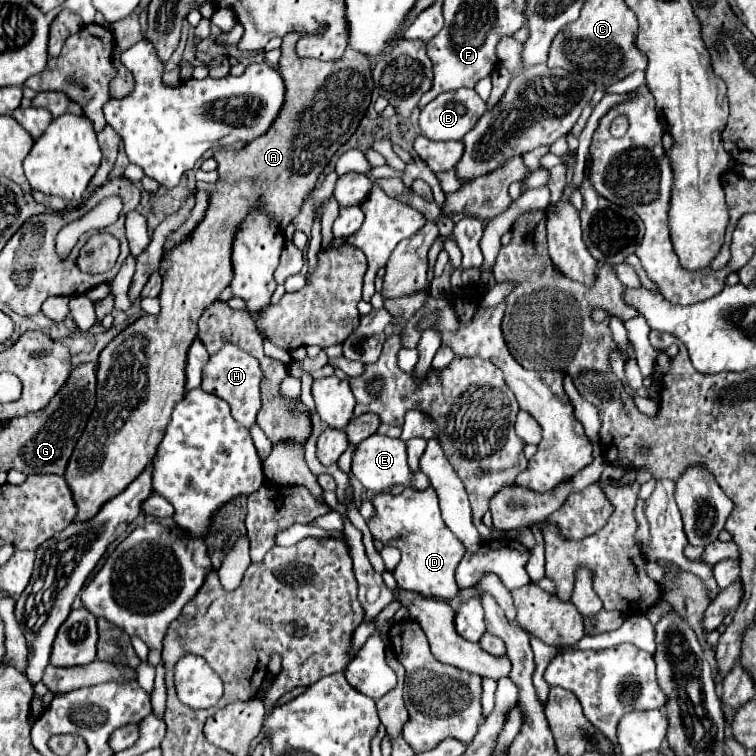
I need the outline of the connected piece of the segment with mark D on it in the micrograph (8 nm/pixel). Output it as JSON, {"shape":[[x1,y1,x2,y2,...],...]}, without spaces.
{"shape":[[429,485,423,491,405,487,399,495,377,493,373,497,373,507,375,515,367,521,373,539,401,551,401,561,393,571,397,585,423,597,453,599,459,593,455,569,465,555,465,545,443,523,435,489]]}

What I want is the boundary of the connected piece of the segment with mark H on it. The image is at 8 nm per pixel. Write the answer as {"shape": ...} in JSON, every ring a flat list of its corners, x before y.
{"shape":[[227,343,219,353,211,355,209,363,203,367,201,389,225,399,231,407,231,415,235,417,235,421,245,427,251,427,255,423,257,411,261,409,259,383,261,383,261,369,257,365,257,359,245,351,239,351,239,347]]}

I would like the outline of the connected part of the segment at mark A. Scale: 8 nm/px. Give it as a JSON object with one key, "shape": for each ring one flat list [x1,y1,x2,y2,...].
{"shape":[[289,33,283,37,281,45,281,61,279,71,287,85,285,109,281,109,281,117,273,123,269,133,261,135,259,139,251,141,243,149,219,149,215,151,213,159,217,161,219,179,213,185,197,185,211,195,209,209,201,225,193,231,193,235,173,247,169,255,161,261,159,273,163,277,163,289,159,295,161,313,145,315,123,329,99,355,97,361,97,403,87,421,85,433,75,445,75,453,69,461,69,469,65,479,73,489,73,497,77,501,77,521,87,521,97,515,97,511,125,491,125,487,139,477,141,471,153,461,153,453,157,453,157,443,161,443,165,425,169,423,173,405,181,401,185,395,185,363,187,363,187,349,197,339,197,321,203,315,205,307,209,307,221,291,231,283,233,267,231,267,231,245,233,233,237,231,239,223,245,219,251,207,257,205,259,197,265,197,265,211,279,221,281,227,291,223,299,213,309,189,317,183,319,173,327,167,329,159,335,151,347,143,347,139,355,133,359,121,363,119,373,93,373,79,371,79,371,59,355,49,347,47,343,57,337,61,317,61,317,59,303,59,295,53,295,43,299,33]]}

